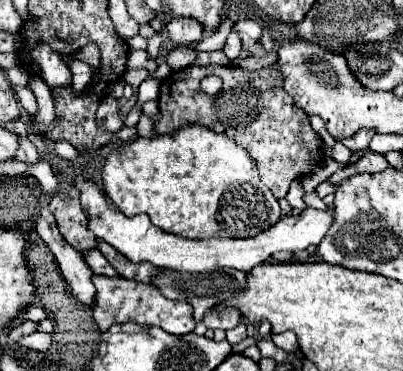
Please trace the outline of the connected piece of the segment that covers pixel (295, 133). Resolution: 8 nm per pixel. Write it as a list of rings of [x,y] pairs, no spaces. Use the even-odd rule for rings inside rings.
[[[192,64],[170,72],[162,80],[158,104],[162,118],[154,124],[156,134],[170,134],[190,124],[200,124],[212,132],[226,134],[256,160],[260,180],[272,190],[274,198],[284,198],[294,180],[318,172],[324,164],[322,138],[312,130],[306,112],[302,112],[282,90],[282,72],[276,68],[248,72],[236,66]],[[210,74],[220,76],[224,82],[216,96],[208,96],[198,88],[198,82]]]

